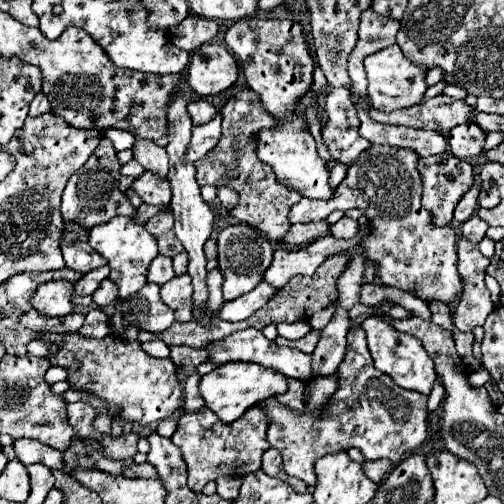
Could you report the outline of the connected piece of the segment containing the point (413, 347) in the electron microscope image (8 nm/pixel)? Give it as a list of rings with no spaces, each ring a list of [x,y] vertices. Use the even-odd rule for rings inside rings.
[[[378,316],[366,318],[360,324],[360,328],[366,332],[368,348],[370,348],[370,354],[374,358],[376,370],[388,374],[400,388],[414,390],[414,392],[420,392],[424,396],[428,396],[432,392],[432,386],[434,386],[434,380],[436,380],[436,370],[434,370],[432,358],[424,352],[424,346],[420,344],[418,338],[394,330],[388,322],[380,320]]]

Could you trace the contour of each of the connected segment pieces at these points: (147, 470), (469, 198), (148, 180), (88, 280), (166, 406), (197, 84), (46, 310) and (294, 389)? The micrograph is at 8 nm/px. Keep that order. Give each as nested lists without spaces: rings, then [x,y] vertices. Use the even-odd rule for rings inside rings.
[[[144,462],[144,464],[132,464],[132,466],[124,466],[122,468],[122,476],[128,478],[156,478],[156,470],[152,468],[152,464]]]
[[[474,184],[474,186],[470,188],[470,192],[466,192],[466,194],[462,196],[462,200],[458,202],[458,206],[456,206],[456,210],[454,210],[454,222],[460,222],[460,224],[462,224],[462,222],[466,222],[466,220],[474,214],[478,192],[480,192],[480,186]]]
[[[144,172],[132,186],[132,190],[136,190],[144,202],[148,204],[156,204],[156,206],[162,206],[162,204],[168,204],[170,198],[172,198],[172,192],[168,188],[168,180],[166,178],[160,178],[152,172]]]
[[[102,266],[102,268],[96,268],[96,270],[84,274],[84,276],[74,284],[74,294],[80,294],[80,296],[92,294],[92,292],[100,286],[100,282],[102,282],[104,278],[108,278],[108,272],[110,272],[110,268],[108,268],[108,266]]]
[[[44,334],[44,340],[60,344],[60,352],[50,358],[52,366],[68,368],[68,382],[76,390],[86,390],[106,400],[116,414],[116,406],[122,406],[122,424],[158,422],[170,418],[184,404],[184,388],[170,358],[148,356],[140,342],[126,342],[122,338],[84,338],[80,334]]]
[[[204,44],[194,52],[188,68],[188,84],[200,96],[228,90],[238,78],[236,58],[220,44]]]
[[[54,280],[44,282],[36,288],[32,296],[32,308],[44,316],[58,318],[72,312],[72,282],[68,280]]]
[[[288,378],[288,384],[290,384],[288,392],[282,394],[282,396],[278,396],[276,400],[280,400],[284,406],[292,408],[294,412],[304,412],[304,390],[306,388],[302,386],[302,382],[292,380],[292,378]]]

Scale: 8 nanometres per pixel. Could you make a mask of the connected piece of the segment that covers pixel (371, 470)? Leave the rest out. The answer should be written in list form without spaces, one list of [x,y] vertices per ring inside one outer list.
[[[388,460],[364,462],[364,472],[366,472],[366,474],[368,474],[368,478],[370,478],[370,480],[374,480],[376,484],[380,484],[392,468],[394,468],[394,464],[388,464]]]

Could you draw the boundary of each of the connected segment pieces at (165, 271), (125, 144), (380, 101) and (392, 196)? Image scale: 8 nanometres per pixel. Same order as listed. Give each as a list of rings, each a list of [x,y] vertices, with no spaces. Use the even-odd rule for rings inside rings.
[[[156,256],[150,264],[150,270],[148,270],[148,282],[154,282],[154,284],[166,284],[170,278],[174,278],[174,270],[172,270],[172,258],[166,258],[166,256]]]
[[[104,130],[104,136],[114,142],[114,148],[118,152],[132,148],[132,144],[134,144],[134,136],[130,132],[124,132],[124,130]]]
[[[398,44],[384,48],[382,52],[376,52],[364,60],[366,76],[368,76],[368,98],[370,104],[380,110],[380,112],[392,112],[398,108],[410,108],[418,104],[426,92],[426,70],[412,64],[410,60],[404,58],[402,50]]]
[[[372,144],[368,152],[362,152],[360,160],[348,168],[346,178],[336,188],[336,194],[332,200],[310,200],[302,198],[298,204],[290,208],[288,220],[290,224],[296,222],[308,222],[308,220],[324,220],[334,210],[350,210],[358,208],[366,212],[368,224],[372,234],[366,236],[360,244],[366,258],[376,264],[378,278],[386,286],[396,286],[408,292],[414,292],[424,302],[430,300],[442,300],[442,302],[454,302],[462,294],[462,278],[456,272],[458,256],[456,256],[456,232],[450,226],[436,226],[432,220],[432,214],[422,206],[422,176],[418,172],[418,156],[416,152],[408,152],[408,148],[388,148],[384,144]]]

